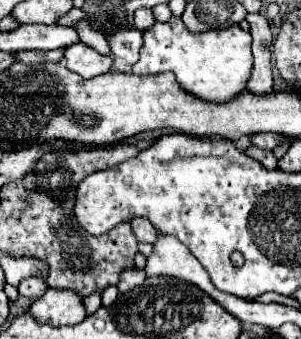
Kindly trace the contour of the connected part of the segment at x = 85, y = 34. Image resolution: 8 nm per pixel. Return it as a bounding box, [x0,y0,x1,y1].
[74,19,112,55]

